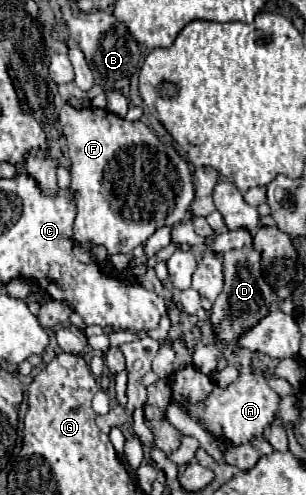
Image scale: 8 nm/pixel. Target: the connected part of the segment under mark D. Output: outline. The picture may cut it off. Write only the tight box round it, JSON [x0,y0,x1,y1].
[192,248,274,370]

